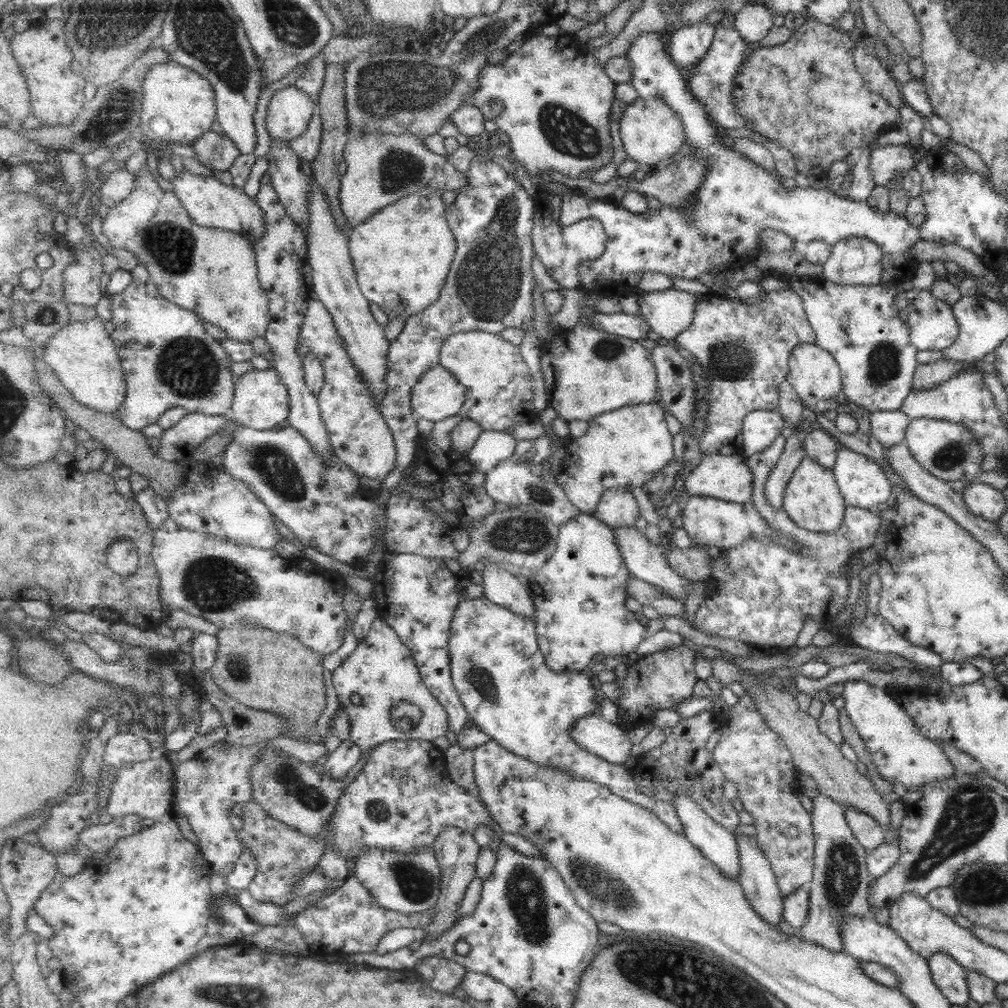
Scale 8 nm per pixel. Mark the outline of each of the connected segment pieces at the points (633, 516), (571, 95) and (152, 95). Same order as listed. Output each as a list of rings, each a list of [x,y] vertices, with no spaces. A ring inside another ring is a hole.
[[[623,487],[607,489],[595,514],[611,528],[641,526],[642,522],[635,496]]]
[[[537,31],[525,37],[523,44],[514,53],[509,54],[504,61],[496,65],[487,65],[480,74],[478,80],[480,90],[477,89],[473,104],[482,110],[486,120],[493,121],[501,131],[508,135],[508,145],[512,156],[528,170],[531,176],[538,176],[541,179],[581,179],[583,178],[581,176],[587,176],[595,170],[601,170],[607,164],[611,164],[611,160],[613,160],[613,138],[611,138],[611,126],[609,124],[611,124],[611,106],[613,106],[613,100],[616,98],[615,88],[617,88],[618,83],[605,72],[604,65],[595,58],[593,49],[591,44],[579,41],[574,34],[560,33],[555,36],[545,36]],[[493,102],[502,102],[504,105],[504,109],[499,114],[493,112],[493,108],[491,108]]]
[[[173,61],[152,67],[144,82],[144,97],[140,130],[150,135],[149,122],[157,116],[166,119],[171,126],[165,139],[169,143],[191,145],[195,139],[217,128],[216,92],[213,85],[201,73]]]

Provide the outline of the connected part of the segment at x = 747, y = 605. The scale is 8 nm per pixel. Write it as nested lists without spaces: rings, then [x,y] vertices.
[[[777,436],[777,440],[763,452],[748,456],[748,463],[754,476],[754,495],[752,502],[759,514],[783,536],[794,538],[800,544],[800,553],[788,551],[780,547],[775,541],[757,541],[749,539],[738,547],[722,550],[717,556],[713,556],[712,573],[706,590],[706,599],[700,604],[695,614],[694,629],[711,637],[718,636],[723,639],[733,639],[741,641],[752,648],[763,653],[776,653],[779,649],[789,648],[795,645],[797,635],[803,625],[805,617],[815,619],[819,629],[831,633],[837,638],[838,642],[849,641],[853,646],[872,650],[873,652],[885,652],[885,654],[895,654],[901,656],[910,663],[923,666],[934,666],[938,668],[943,662],[936,652],[931,652],[927,648],[913,646],[906,642],[881,618],[878,613],[867,614],[863,616],[861,624],[853,626],[853,622],[847,621],[847,624],[838,624],[835,620],[837,614],[845,606],[847,592],[849,592],[848,580],[841,573],[840,568],[844,568],[850,557],[860,549],[871,547],[875,532],[879,528],[880,515],[869,511],[866,508],[857,508],[846,505],[840,526],[831,532],[811,532],[809,529],[798,527],[783,509],[776,509],[766,495],[766,482],[770,472],[776,467],[777,459],[780,458],[781,451],[784,450],[783,436]]]

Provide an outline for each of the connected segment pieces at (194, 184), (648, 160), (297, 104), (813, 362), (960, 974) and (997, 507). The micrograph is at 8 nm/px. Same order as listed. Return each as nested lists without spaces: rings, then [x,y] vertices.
[[[183,170],[173,178],[173,193],[179,197],[181,204],[188,210],[191,219],[201,226],[224,228],[239,232],[253,243],[257,242],[266,231],[264,210],[255,197],[249,198],[245,192],[234,185],[223,184],[213,176],[199,176],[190,170]]]
[[[639,97],[627,106],[619,122],[620,137],[628,158],[639,164],[653,166],[672,158],[686,145],[685,126],[677,113],[661,99],[644,99]]]
[[[295,84],[278,90],[269,101],[265,118],[269,137],[287,142],[304,135],[316,114],[316,103]]]
[[[814,342],[796,344],[788,356],[787,381],[795,391],[801,404],[820,415],[825,410],[839,410],[847,402],[840,383],[840,367],[832,353]]]
[[[934,952],[926,961],[931,980],[937,990],[951,1005],[964,1006],[969,1000],[966,985],[967,970],[942,952]]]
[[[977,480],[964,483],[964,486],[964,490],[960,494],[963,502],[966,504],[966,507],[969,509],[971,514],[985,520],[998,520],[998,518],[1000,518],[1000,516],[1006,510],[1004,497],[1001,495],[1001,490],[995,488],[995,486],[983,484]]]

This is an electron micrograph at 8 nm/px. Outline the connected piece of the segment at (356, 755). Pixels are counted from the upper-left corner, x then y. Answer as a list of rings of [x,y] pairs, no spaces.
[[[343,741],[324,762],[322,770],[334,779],[343,780],[353,775],[363,758],[361,747],[351,741]]]

